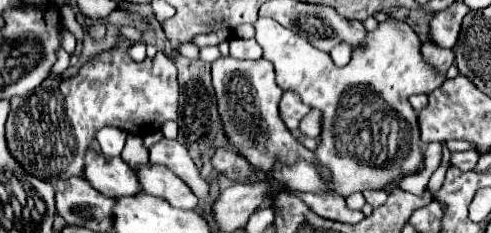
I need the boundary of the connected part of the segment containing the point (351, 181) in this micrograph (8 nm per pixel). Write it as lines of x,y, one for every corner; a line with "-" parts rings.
259,17
255,29
263,57
275,65
277,85
283,91
299,93
303,103
323,111
323,131
315,155
319,165
327,167
333,177
327,183
319,177
317,167
295,163
293,167
279,167
275,179
295,191
325,191
331,187
337,195
347,197
363,189
381,189
419,167
423,151
419,147
417,113
407,99
413,93
431,93
447,79
425,63
421,41
407,23
397,19
379,23
373,33
367,33
365,49
357,49
341,69
333,65
329,53
315,49
305,37
269,17

